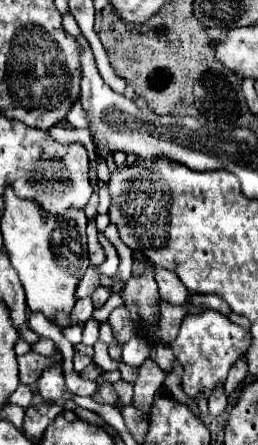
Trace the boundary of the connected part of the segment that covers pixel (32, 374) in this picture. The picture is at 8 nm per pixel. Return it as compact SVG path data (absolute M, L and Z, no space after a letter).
M29 350L27 354L19 356L19 370L21 370L21 382L23 384L35 384L39 374L43 372L45 366L49 366L51 362L61 362L61 354L55 354L51 358L45 358L33 350Z

